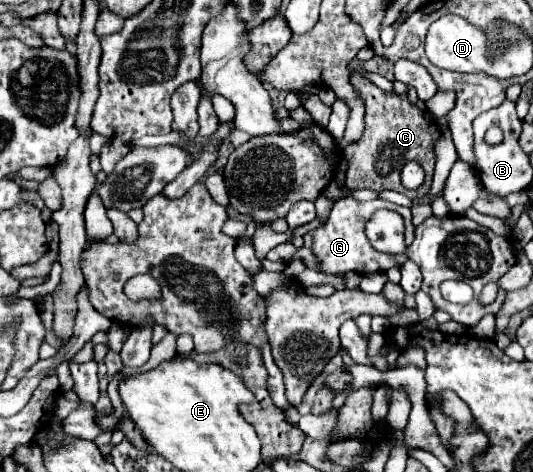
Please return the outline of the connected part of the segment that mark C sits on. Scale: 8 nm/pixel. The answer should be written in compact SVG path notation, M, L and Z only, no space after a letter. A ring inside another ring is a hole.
M358 69L350 73L350 85L358 91L358 95L364 101L366 129L358 141L344 147L344 157L348 161L346 185L352 189L374 189L374 191L392 189L392 191L404 193L410 199L426 195L430 191L432 175L434 175L434 141L440 135L440 129L438 129L434 117L430 113L420 113L420 109L416 105L412 105L406 95L394 97L394 95L378 89ZM410 159L420 161L420 165L426 171L424 183L414 191L404 189L400 183L400 169Z

